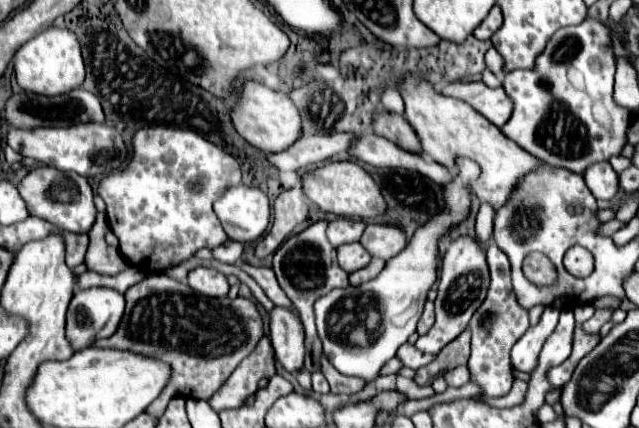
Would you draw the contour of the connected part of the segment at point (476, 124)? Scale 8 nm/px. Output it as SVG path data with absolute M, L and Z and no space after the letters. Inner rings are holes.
M416 73L406 75L398 91L406 103L406 119L416 131L422 151L428 153L436 163L454 169L456 157L468 157L474 159L482 167L482 175L472 183L472 191L478 195L480 201L488 201L494 209L498 209L506 199L510 197L510 191L522 179L522 175L530 173L532 169L540 167L542 161L530 155L528 151L522 151L512 139L508 139L494 123L490 123L484 115L480 115L476 109L472 109L468 103L440 95L432 83L422 79Z

